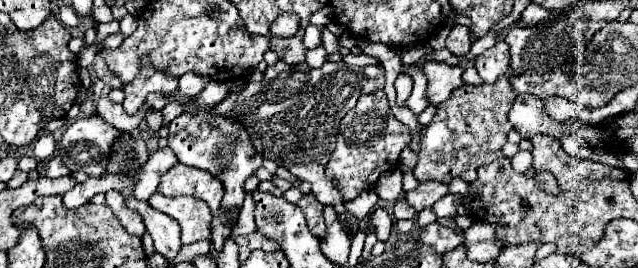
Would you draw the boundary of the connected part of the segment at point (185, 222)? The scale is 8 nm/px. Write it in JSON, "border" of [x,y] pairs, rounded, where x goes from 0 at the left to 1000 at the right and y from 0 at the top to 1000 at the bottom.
{"border":[[[243,716],[230,746],[249,791],[274,813],[284,843],[284,903],[303,910],[312,896],[331,896],[331,784],[318,746],[284,731],[284,739],[259,739],[255,724]]]}

